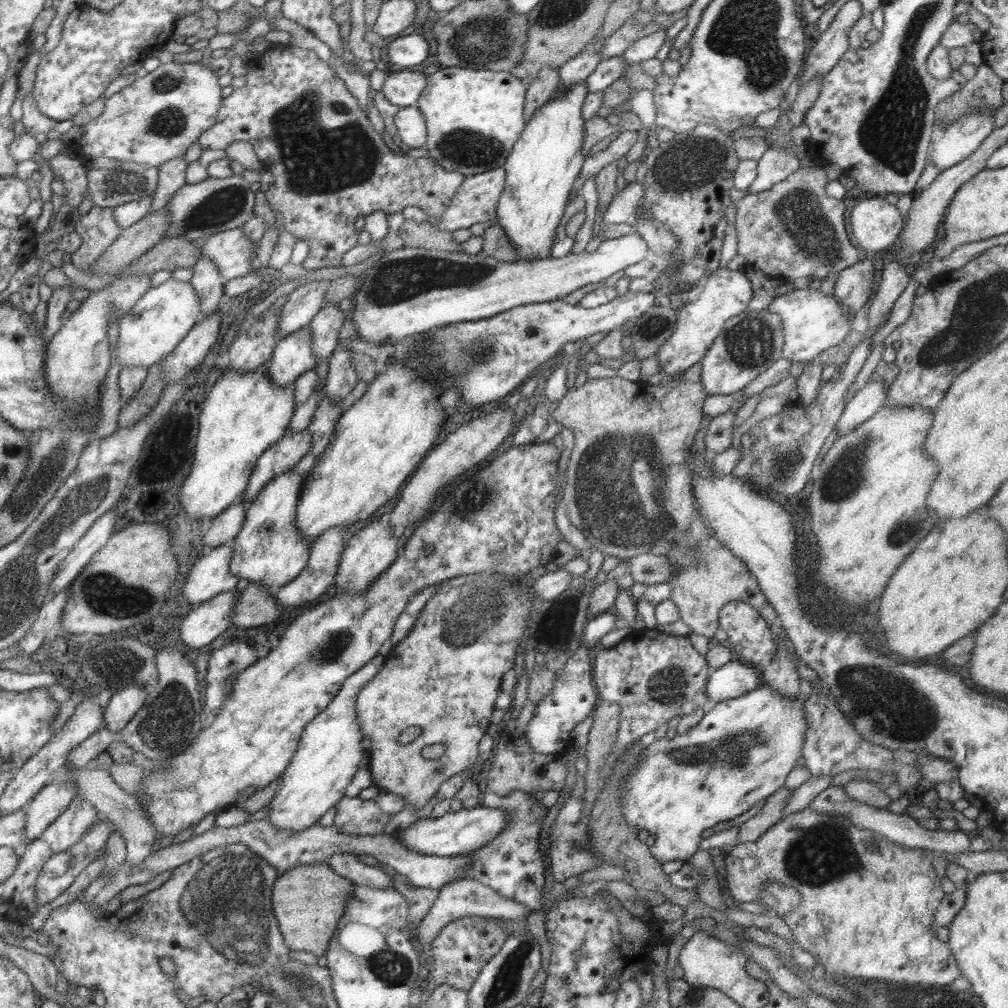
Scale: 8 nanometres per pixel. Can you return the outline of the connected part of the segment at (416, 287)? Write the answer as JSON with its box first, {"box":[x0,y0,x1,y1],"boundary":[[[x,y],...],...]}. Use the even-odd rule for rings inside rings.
{"box":[349,232,646,344],"boundary":[[[629,232],[617,238],[603,238],[598,248],[591,253],[569,253],[565,256],[541,258],[541,260],[515,260],[503,262],[482,252],[470,255],[463,252],[447,252],[403,246],[399,250],[382,255],[358,280],[358,289],[349,312],[356,336],[371,344],[401,342],[407,336],[417,338],[445,324],[479,320],[508,311],[520,304],[561,300],[563,296],[587,284],[604,282],[610,275],[637,264],[645,258],[646,242],[637,234]]]}

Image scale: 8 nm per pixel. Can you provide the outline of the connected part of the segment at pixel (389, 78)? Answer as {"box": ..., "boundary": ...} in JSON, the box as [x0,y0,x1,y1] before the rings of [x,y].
{"box":[381,69,427,107],"boundary":[[[409,69],[394,70],[388,73],[381,85],[381,94],[389,104],[398,107],[406,107],[415,104],[427,78],[421,72]]]}

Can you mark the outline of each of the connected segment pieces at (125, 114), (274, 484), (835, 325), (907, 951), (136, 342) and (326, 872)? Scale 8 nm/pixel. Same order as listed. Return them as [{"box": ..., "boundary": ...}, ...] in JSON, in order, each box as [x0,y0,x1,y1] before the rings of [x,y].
[{"box":[74,62,221,167],"boundary":[[[196,62],[159,63],[151,72],[141,72],[131,84],[105,99],[103,110],[94,119],[83,125],[83,133],[74,145],[78,157],[84,161],[104,157],[117,163],[129,165],[131,162],[159,167],[173,158],[183,157],[187,148],[198,143],[201,133],[213,127],[221,104],[220,87],[209,67]]]},{"box":[228,467,311,590],"boundary":[[[293,467],[273,476],[257,496],[247,504],[243,525],[233,541],[228,570],[237,579],[261,584],[263,590],[276,588],[291,582],[305,568],[311,542],[303,540],[295,528],[295,509],[304,478]]]},{"box":[765,287,853,363],"boundary":[[[809,287],[775,296],[765,309],[777,314],[781,320],[784,343],[780,357],[795,363],[812,361],[821,351],[841,343],[853,321],[853,314],[845,312],[847,308],[839,304],[835,294],[825,295],[819,289]]]},{"box":[723,808,961,991],"boundary":[[[801,808],[799,812],[791,812],[789,816],[777,820],[759,838],[743,844],[734,844],[726,852],[724,867],[727,883],[723,884],[724,894],[734,898],[739,903],[753,902],[759,900],[762,888],[765,883],[783,883],[793,888],[798,896],[801,896],[801,904],[793,908],[787,916],[783,916],[784,923],[788,926],[791,934],[795,937],[799,946],[817,958],[819,964],[824,968],[824,979],[829,983],[837,983],[841,978],[853,980],[865,980],[865,982],[885,982],[885,984],[895,984],[900,991],[903,986],[945,986],[951,984],[955,978],[961,976],[961,970],[955,962],[953,953],[946,942],[941,942],[933,930],[933,914],[937,904],[944,896],[940,886],[940,879],[936,876],[935,870],[931,866],[931,858],[923,854],[923,848],[909,848],[903,844],[889,842],[885,836],[879,836],[877,832],[871,832],[865,828],[857,828],[843,818],[843,816],[833,816],[833,814],[821,814],[811,808]]]},{"box":[113,278,201,366],"boundary":[[[170,278],[156,288],[149,288],[125,311],[117,326],[117,339],[113,350],[113,362],[119,366],[151,366],[162,361],[197,322],[201,314],[199,296],[189,282]]]},{"box":[270,862,351,957],"boundary":[[[327,862],[299,864],[279,872],[270,902],[273,902],[273,914],[285,944],[292,950],[311,952],[316,957],[324,956],[337,920],[345,912],[345,900],[350,897],[351,884],[350,880],[333,872]]]}]

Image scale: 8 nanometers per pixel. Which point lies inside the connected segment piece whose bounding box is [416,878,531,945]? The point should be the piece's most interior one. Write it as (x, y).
(458, 898)

